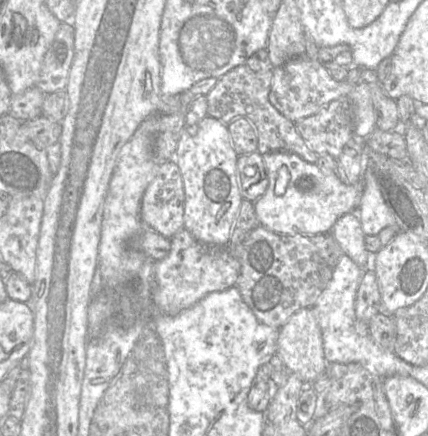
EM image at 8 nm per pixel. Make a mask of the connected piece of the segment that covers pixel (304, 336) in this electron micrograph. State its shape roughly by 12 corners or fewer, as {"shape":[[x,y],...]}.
{"shape":[[312,307],[279,328],[276,355],[312,383],[327,367]]}

